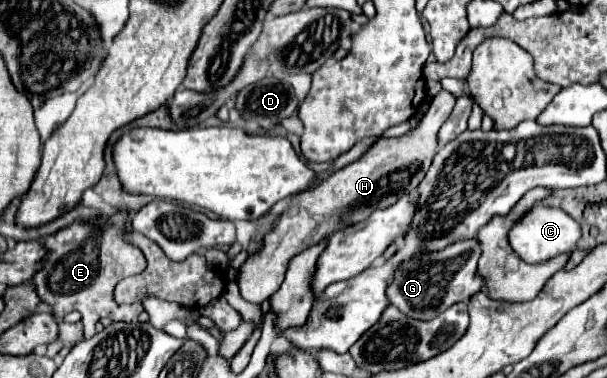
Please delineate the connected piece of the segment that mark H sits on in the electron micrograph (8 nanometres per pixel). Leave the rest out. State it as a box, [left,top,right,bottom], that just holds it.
[238,89,456,305]

